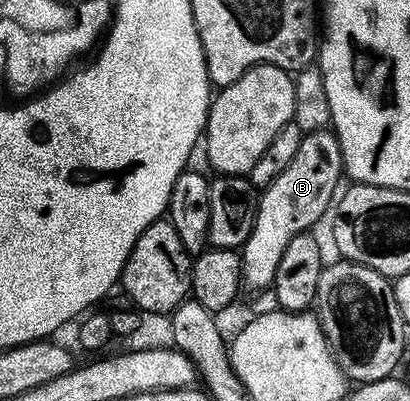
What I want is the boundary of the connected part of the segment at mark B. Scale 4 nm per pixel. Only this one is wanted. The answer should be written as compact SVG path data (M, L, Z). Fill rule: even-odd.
M333 129L303 133L292 164L257 195L252 232L240 247L242 281L247 287L262 290L273 283L280 256L284 256L284 248L288 248L292 236L307 233L313 222L321 220L322 213L331 209L343 182L342 149Z

